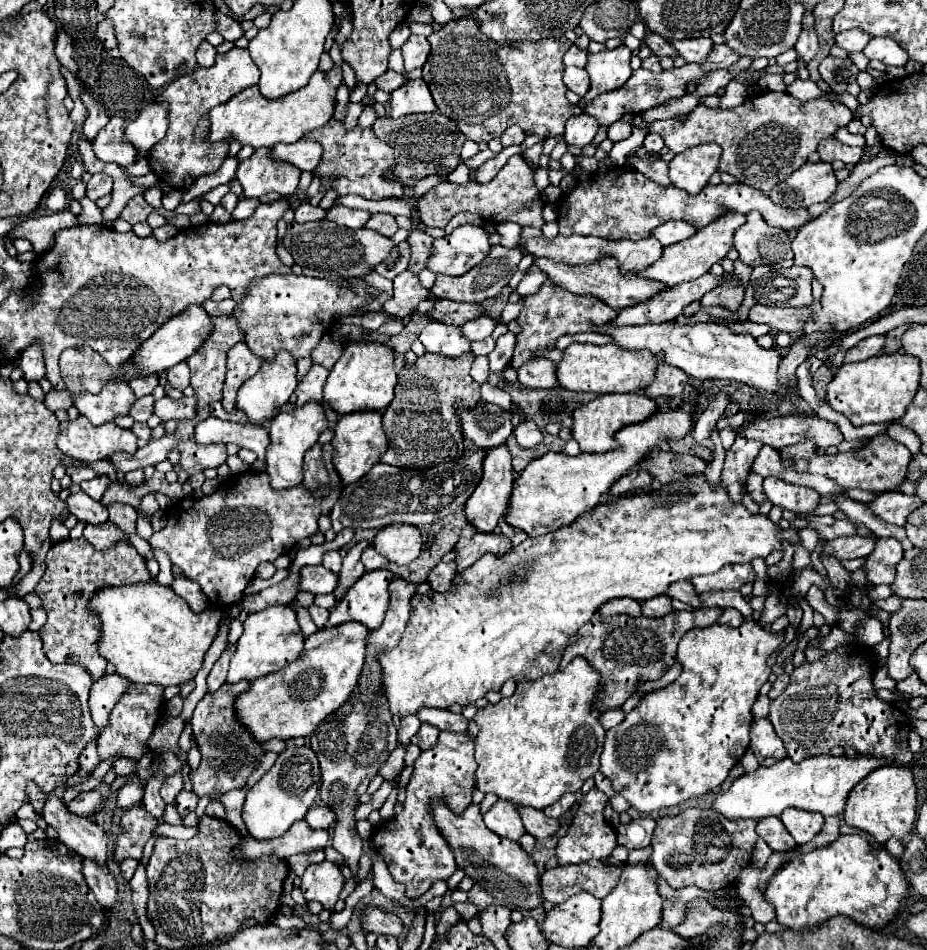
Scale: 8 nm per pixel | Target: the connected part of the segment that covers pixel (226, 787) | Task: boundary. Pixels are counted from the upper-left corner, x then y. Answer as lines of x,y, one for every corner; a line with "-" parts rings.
224,684
216,692
208,692
196,706
194,716
190,720
194,728
194,738
202,754
202,762
196,770
190,772
192,792
202,798
210,794
226,794
234,788
244,788
250,774
258,770
262,756
262,744
248,732
248,728
238,720
234,702
236,698
246,692
250,684

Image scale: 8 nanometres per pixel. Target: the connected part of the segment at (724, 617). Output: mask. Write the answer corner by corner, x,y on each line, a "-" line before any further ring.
724,608
720,618
718,618
718,624
726,624
726,626
740,626
744,622
742,614
734,608

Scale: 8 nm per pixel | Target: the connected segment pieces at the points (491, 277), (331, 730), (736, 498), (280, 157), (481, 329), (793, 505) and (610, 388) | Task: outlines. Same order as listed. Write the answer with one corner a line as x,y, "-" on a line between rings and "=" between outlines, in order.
492,246
490,256
486,256
486,260
482,260
482,264
478,264
478,268
472,268
464,276
452,278
452,276
436,274
436,282
430,288
430,292
436,298
448,298
448,300
454,300
454,302
484,302
488,298
494,298
508,284
508,280
516,272
516,266
518,266
518,262
520,262
522,256
524,254
518,252
518,248
=
366,646
366,664
358,678
358,686
350,698
354,700
354,710
346,716
336,720
328,716
310,736
310,746
318,756
320,770
322,770
322,786
320,798
322,802
336,814
336,826
332,834
332,846
346,858
346,866
350,868
352,876
358,874
358,862
362,856
362,838
356,832
356,818
354,812
360,804
358,796
368,790
370,780
378,774
382,764
388,760
390,752
396,748
398,732
394,728
392,716
386,708
386,698
382,696
380,686
380,664
374,660
374,648
=
738,438
730,450
726,450
726,460
724,460
724,470
722,470
722,486
728,492
728,498
734,504
742,502
742,490
744,482
752,470
754,458
758,456
758,450
762,444
754,440
742,440
=
298,140
294,144
276,144
270,150
270,158
274,162
286,162
296,166
298,170
308,170
312,172
312,168
318,166
318,160
322,156
322,148
318,148
318,142
312,140
=
478,316
478,318
474,318
474,320
470,320
470,322
466,322
462,326
462,336
468,338
470,342
484,340
484,338
488,338
492,334
494,326
496,324
494,324
494,320
490,316
=
776,476
764,478
764,494
772,504
780,506
782,510
790,510
794,514
814,516
820,506
820,494
816,490
790,484
=
570,344
564,350
558,368
558,382
568,390
584,390
594,394
606,392
642,392
652,380
658,366
658,358
648,350
626,350
618,344
596,346
596,344

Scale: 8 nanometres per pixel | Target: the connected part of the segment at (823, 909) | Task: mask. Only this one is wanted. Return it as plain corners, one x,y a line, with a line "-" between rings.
840,834
828,846
814,848
810,852
790,850
790,860
782,864
764,888
764,900
770,902
776,910
776,920
792,930
808,930
810,926
820,924
836,914
848,916
866,928
882,928
902,910
904,900
908,898
908,884
902,876
900,862
888,854
888,850
872,850
870,844
858,834

